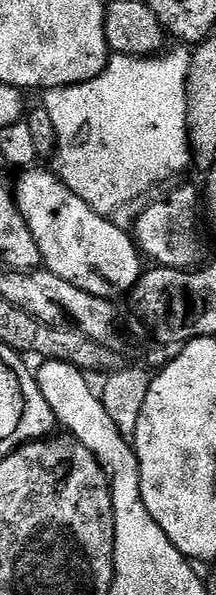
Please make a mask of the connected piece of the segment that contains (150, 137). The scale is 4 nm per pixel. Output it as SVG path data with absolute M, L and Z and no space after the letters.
M187 47L179 48L183 49L140 58L115 55L108 60L106 71L100 77L86 81L84 85L63 85L60 89L46 90L44 97L47 98L44 99L43 105L47 108L47 117L51 120L52 127L55 128L55 141L59 144L57 176L64 185L69 187L69 191L73 191L78 197L85 199L85 203L89 203L89 207L93 207L99 213L111 215L115 209L121 208L123 205L138 202L138 197L145 196L154 185L159 185L162 181L177 176L186 165L192 164L191 145L187 133L187 76L190 73L192 50Z

